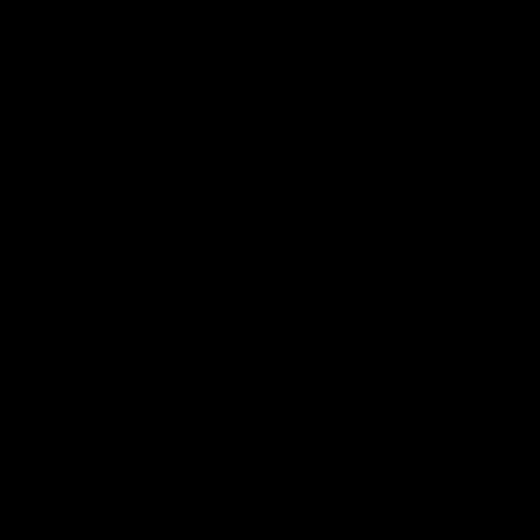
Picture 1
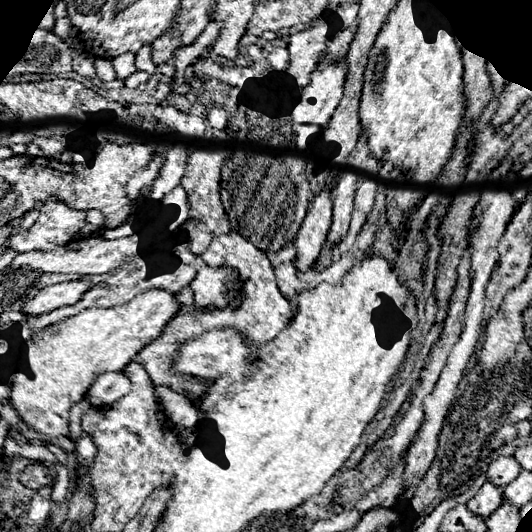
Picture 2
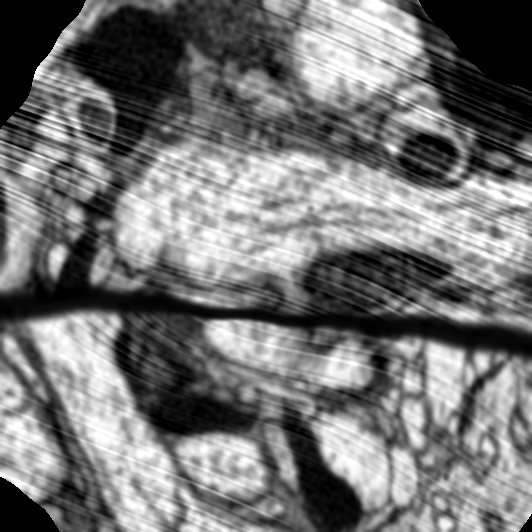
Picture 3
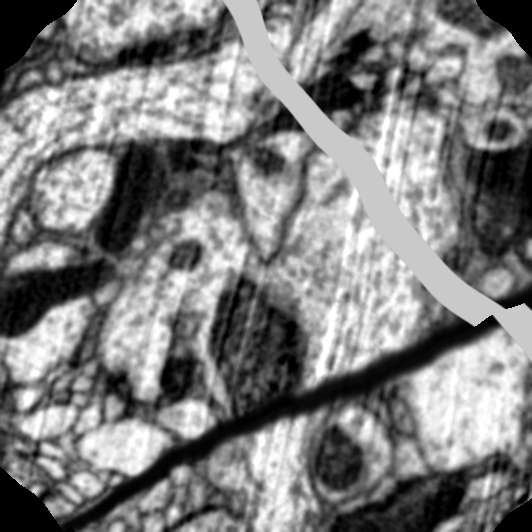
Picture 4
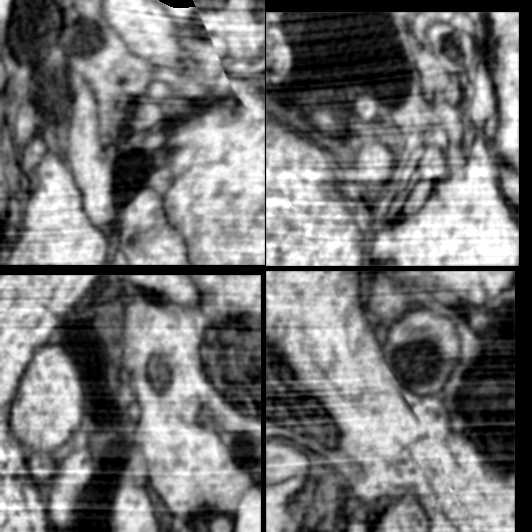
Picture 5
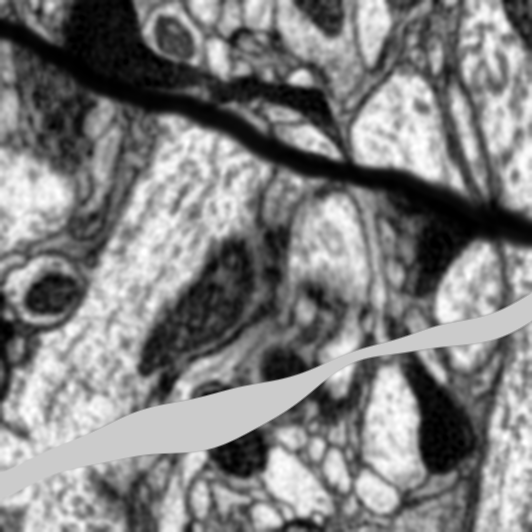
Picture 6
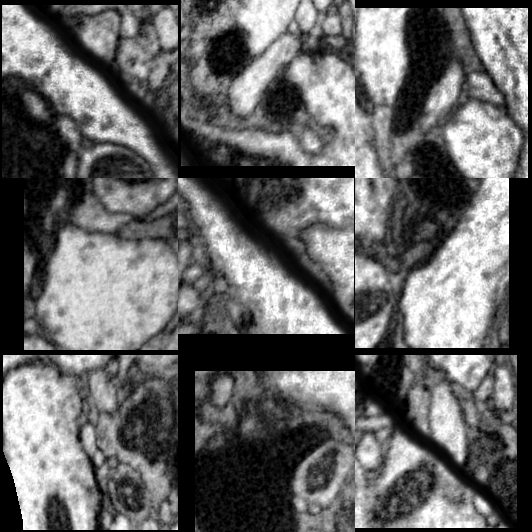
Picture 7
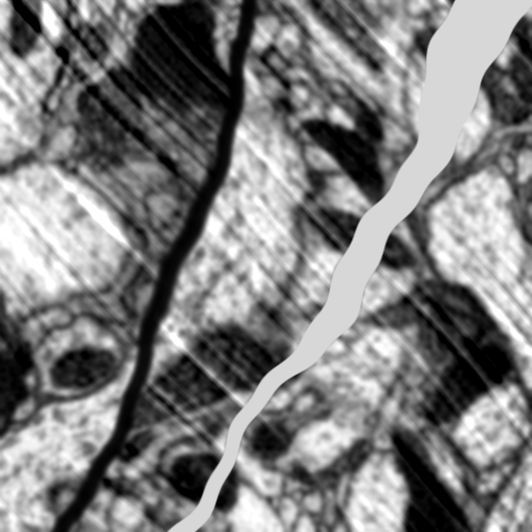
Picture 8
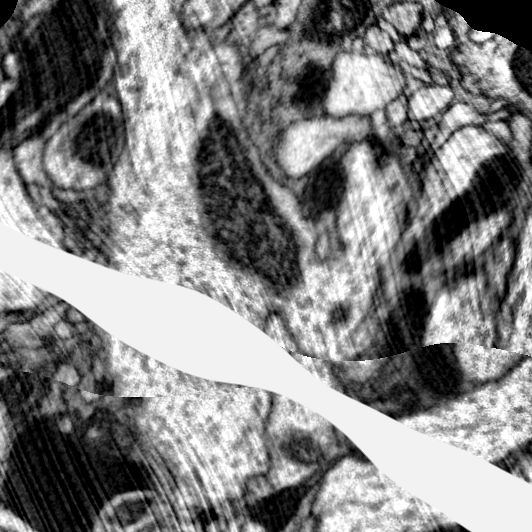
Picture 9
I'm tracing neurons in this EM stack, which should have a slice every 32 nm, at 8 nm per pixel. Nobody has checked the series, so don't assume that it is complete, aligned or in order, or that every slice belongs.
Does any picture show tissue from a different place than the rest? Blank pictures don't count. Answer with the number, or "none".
2

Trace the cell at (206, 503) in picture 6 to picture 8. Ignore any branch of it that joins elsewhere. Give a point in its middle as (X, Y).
(128, 510)

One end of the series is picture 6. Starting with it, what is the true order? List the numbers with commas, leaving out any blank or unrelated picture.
6, 3, 8, 7, 9, 4, 5

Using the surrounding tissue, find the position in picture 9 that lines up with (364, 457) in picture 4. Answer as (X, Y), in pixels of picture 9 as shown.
(69, 149)

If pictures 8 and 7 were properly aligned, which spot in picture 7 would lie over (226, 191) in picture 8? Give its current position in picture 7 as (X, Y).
(298, 296)

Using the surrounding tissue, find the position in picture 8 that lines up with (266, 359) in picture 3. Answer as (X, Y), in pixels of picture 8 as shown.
(373, 384)

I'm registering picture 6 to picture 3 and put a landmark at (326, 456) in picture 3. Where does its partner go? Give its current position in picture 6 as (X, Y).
(410, 401)

